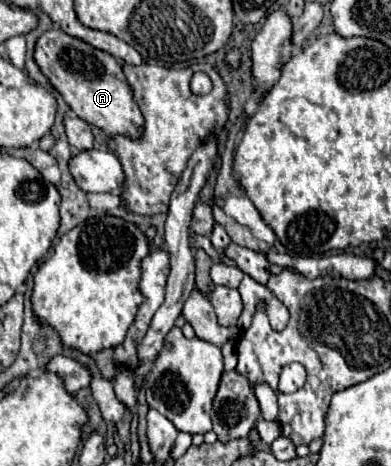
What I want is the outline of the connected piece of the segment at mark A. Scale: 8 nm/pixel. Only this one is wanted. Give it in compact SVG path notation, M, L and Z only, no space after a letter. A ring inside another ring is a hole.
M61 28L47 30L35 48L35 62L39 64L41 72L49 78L53 88L63 96L67 106L87 124L105 130L111 136L133 136L133 140L141 138L145 130L145 120L137 102L133 100L133 88L125 84L125 74L121 62L109 52L97 50L83 40L77 40Z

